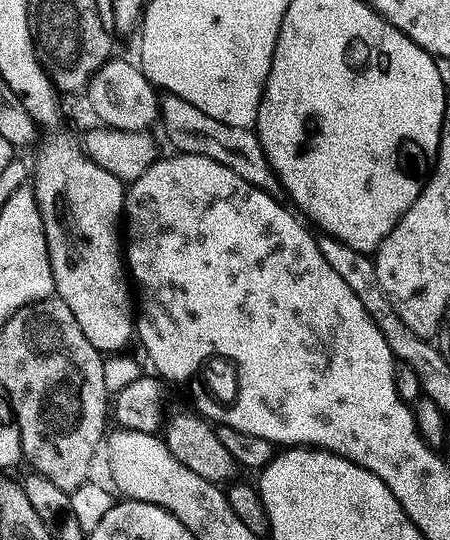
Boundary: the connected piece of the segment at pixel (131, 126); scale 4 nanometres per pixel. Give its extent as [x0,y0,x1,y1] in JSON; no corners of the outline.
[87,59,162,133]

